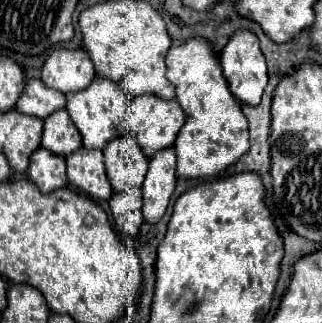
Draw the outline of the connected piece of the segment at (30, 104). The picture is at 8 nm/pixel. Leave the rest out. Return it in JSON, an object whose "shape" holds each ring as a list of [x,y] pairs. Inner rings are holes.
{"shape":[[[28,79],[24,85],[24,93],[16,103],[16,111],[44,119],[56,109],[62,109],[64,105],[66,105],[64,93],[50,89],[48,85],[44,85],[42,79]]]}

